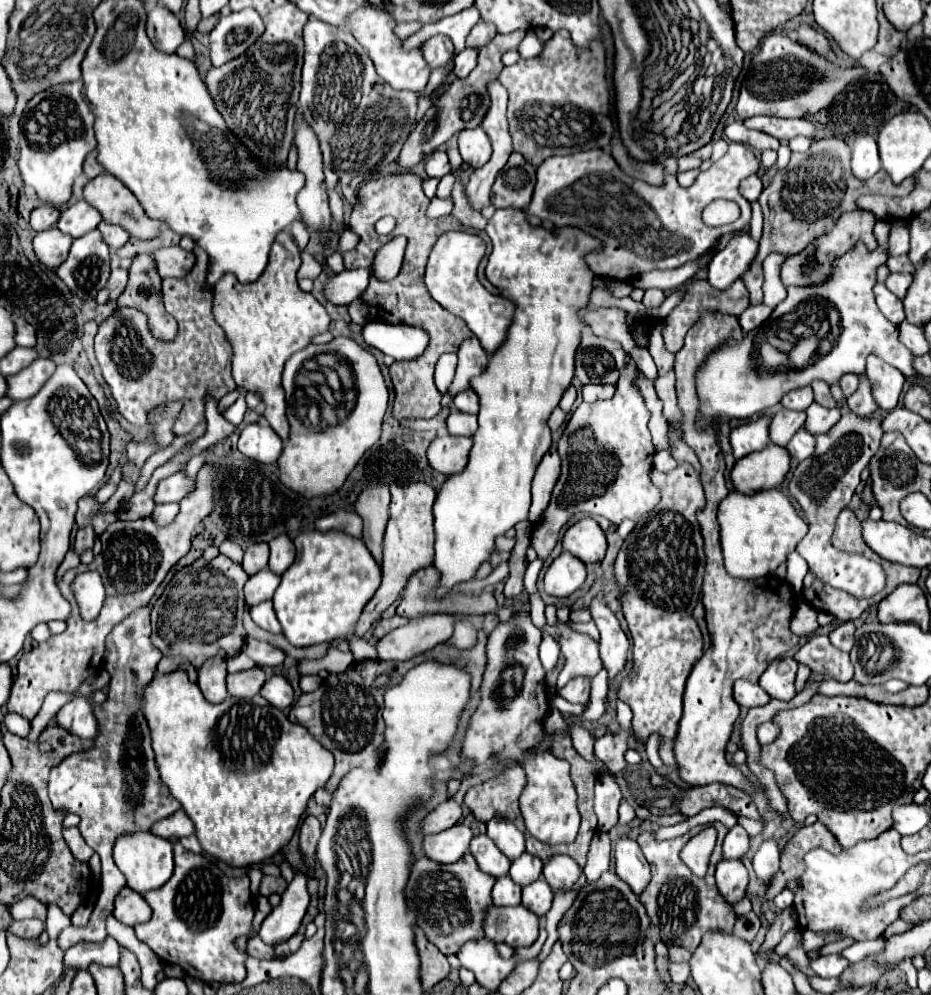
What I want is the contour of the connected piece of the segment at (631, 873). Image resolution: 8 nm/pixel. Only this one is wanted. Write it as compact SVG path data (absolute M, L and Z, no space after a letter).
M619 839L615 845L615 871L631 887L635 895L641 895L647 887L651 875L645 855L641 853L637 841Z

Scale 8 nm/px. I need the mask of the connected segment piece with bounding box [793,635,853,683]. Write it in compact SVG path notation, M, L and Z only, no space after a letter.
M825 635L811 637L795 655L793 659L801 665L807 665L811 671L835 679L835 681L851 681L853 679L853 665L849 661L849 655L835 649Z

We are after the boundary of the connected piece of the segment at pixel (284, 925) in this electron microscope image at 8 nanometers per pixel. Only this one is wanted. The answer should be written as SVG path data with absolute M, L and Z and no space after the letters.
M295 871L293 881L289 883L287 891L281 895L281 903L273 907L273 911L261 923L259 937L267 945L279 945L287 941L299 931L307 905L309 905L307 877L303 875L303 871Z

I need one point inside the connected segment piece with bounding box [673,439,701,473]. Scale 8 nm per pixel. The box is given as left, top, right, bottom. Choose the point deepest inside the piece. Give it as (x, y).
(681, 452)

